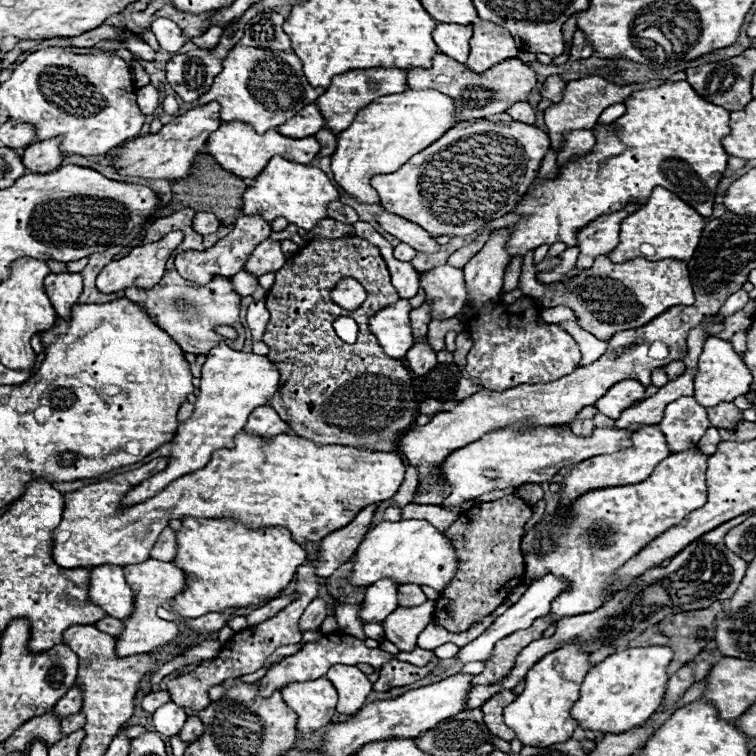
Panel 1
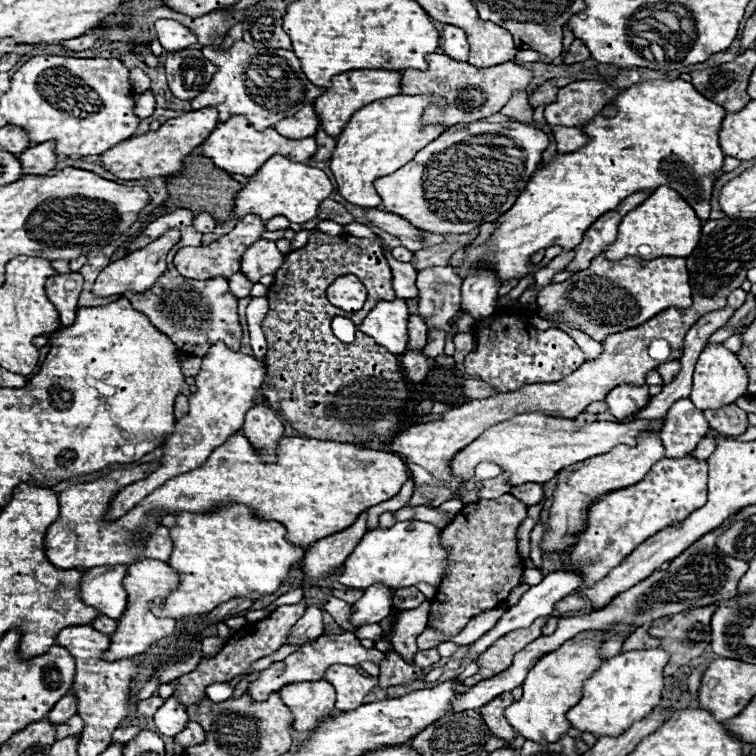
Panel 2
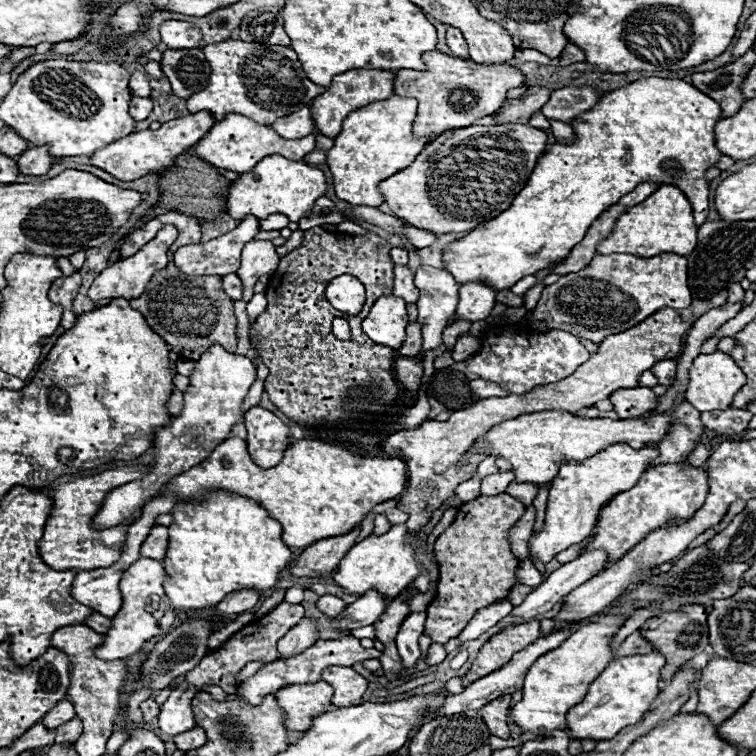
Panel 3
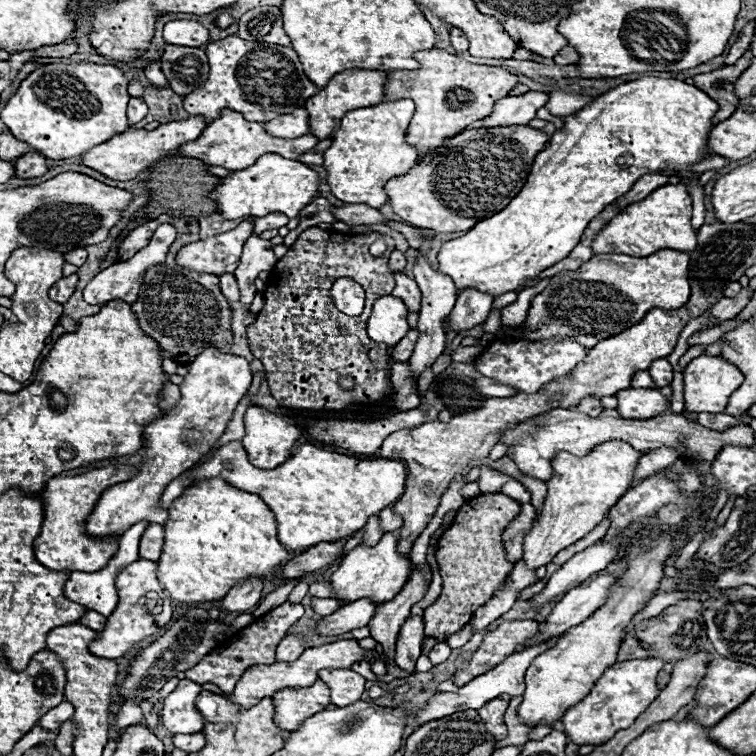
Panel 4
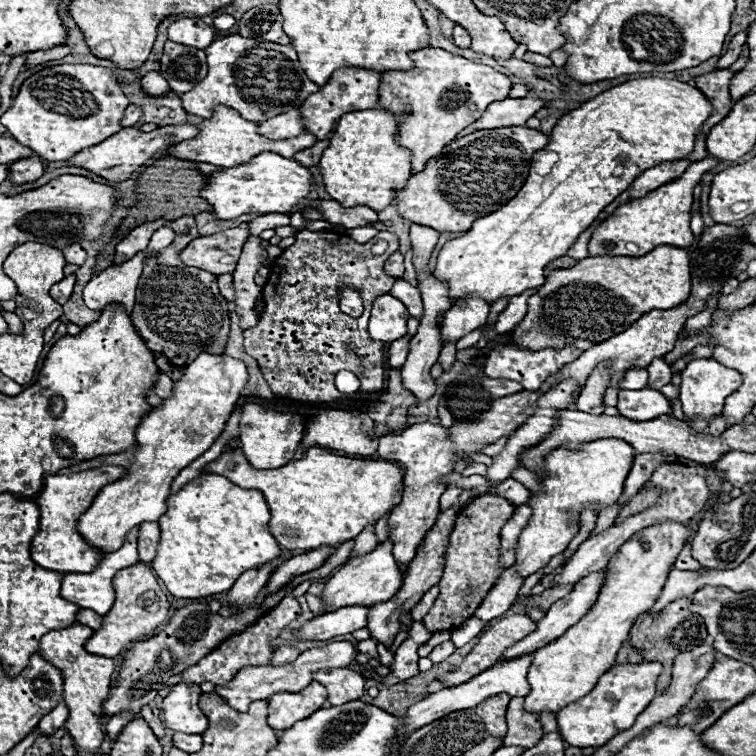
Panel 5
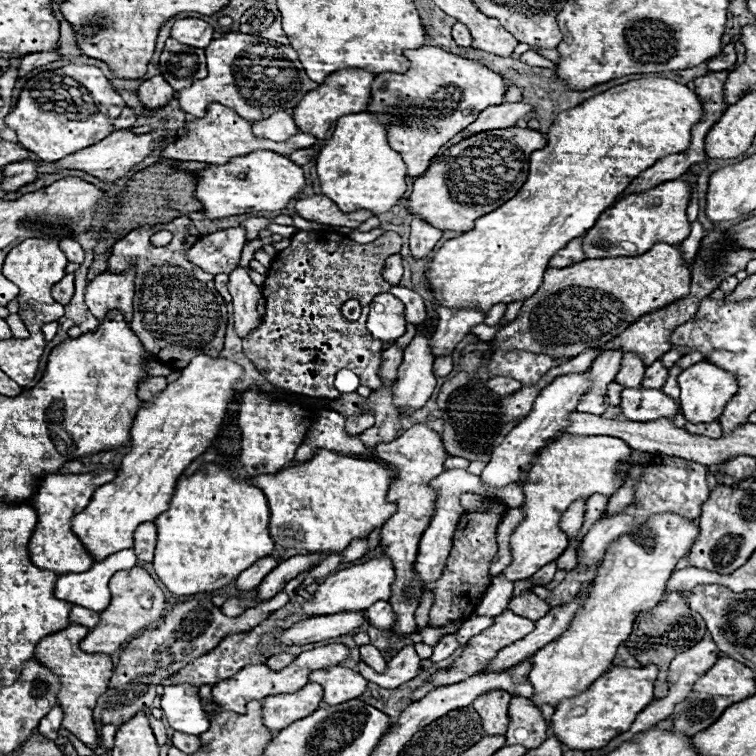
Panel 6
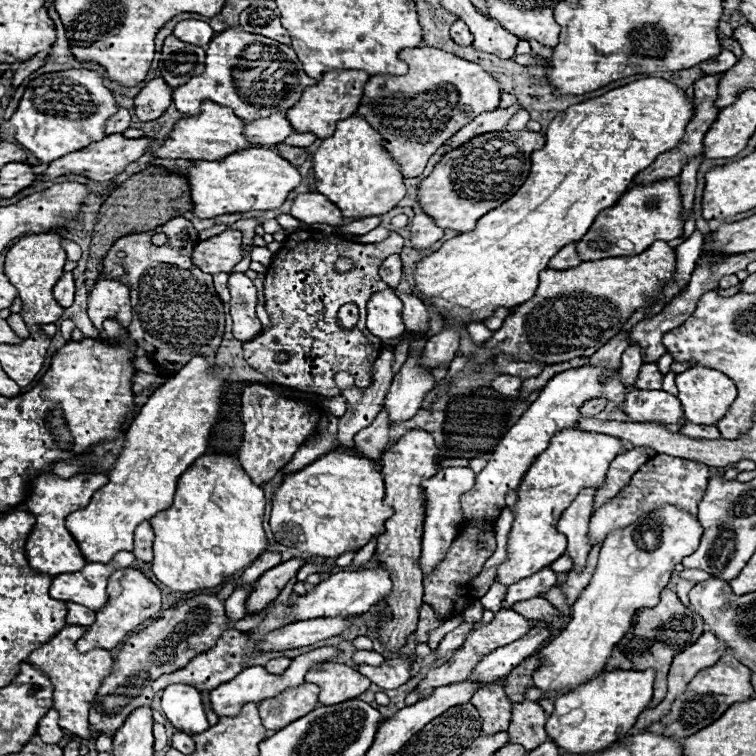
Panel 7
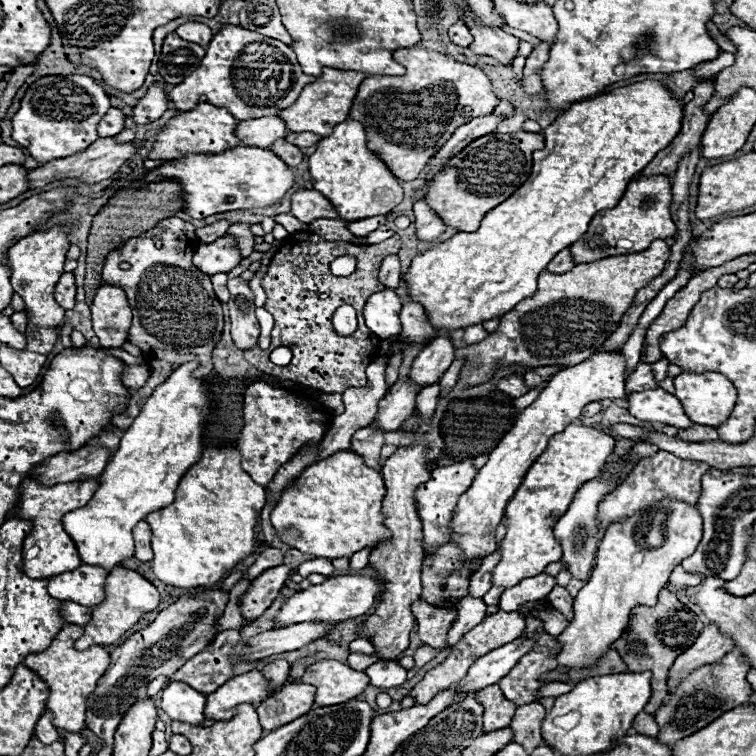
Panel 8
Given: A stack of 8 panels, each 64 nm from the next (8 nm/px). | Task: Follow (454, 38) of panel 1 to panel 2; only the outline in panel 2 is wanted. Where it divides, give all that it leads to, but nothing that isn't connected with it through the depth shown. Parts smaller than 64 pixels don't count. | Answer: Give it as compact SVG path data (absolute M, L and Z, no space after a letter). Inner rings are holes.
M444 24L442 32L440 32L440 48L444 50L444 54L448 54L454 60L466 62L468 60L468 40L466 40L466 32L462 28L456 28L452 24Z

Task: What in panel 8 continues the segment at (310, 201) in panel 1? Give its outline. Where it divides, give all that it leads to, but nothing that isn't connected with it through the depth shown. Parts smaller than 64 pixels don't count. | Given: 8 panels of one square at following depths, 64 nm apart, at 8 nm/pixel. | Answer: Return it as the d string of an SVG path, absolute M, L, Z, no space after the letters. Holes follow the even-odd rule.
M240 146L240 148L232 148L230 152L224 152L224 154L214 154L214 156L182 156L182 158L176 158L176 160L172 160L170 164L162 164L162 166L158 166L158 168L154 168L154 170L150 170L144 178L142 178L142 184L144 184L144 180L148 180L148 182L158 182L158 180L176 180L176 182L180 182L182 186L184 186L184 192L186 192L186 212L192 216L192 218L208 218L208 216L214 216L214 214L220 214L220 212L230 212L230 210L250 210L250 208L268 208L268 206L272 206L272 204L278 204L282 198L284 198L284 194L294 186L294 182L296 182L296 178L294 178L294 172L290 170L290 166L288 164L284 164L284 160L280 160L272 150L264 150L264 148L256 148L256 146Z

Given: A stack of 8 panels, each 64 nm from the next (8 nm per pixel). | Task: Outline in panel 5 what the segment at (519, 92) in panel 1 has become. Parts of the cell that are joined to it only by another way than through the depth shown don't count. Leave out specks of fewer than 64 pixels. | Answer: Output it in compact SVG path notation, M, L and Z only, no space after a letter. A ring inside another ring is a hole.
M422 48L410 52L416 68L410 72L384 72L380 80L378 108L400 114L406 102L412 102L412 116L400 120L398 142L412 152L412 172L420 172L432 156L438 156L460 130L478 120L488 104L508 98L512 78L484 64L474 64L442 48Z

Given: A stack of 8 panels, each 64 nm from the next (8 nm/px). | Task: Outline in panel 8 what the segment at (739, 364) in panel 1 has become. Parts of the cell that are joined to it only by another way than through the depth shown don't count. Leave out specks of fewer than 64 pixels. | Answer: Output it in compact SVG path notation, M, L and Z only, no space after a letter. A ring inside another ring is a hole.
M682 372L674 378L676 398L696 424L722 424L736 402L734 384L718 372Z

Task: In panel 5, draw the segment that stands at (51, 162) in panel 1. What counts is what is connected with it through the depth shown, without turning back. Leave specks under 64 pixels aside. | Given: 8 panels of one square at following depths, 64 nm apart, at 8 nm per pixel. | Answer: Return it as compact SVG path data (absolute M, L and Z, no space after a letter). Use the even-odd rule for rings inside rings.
M30 156L24 160L16 160L10 164L10 182L14 184L24 184L24 182L34 182L44 174L44 162L40 156Z

